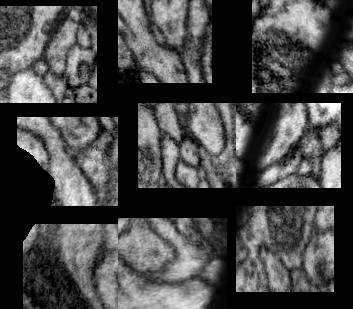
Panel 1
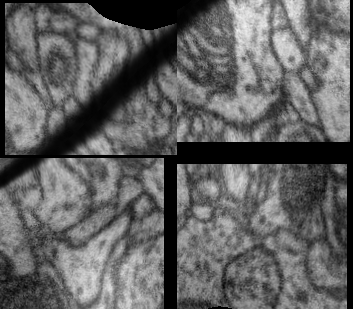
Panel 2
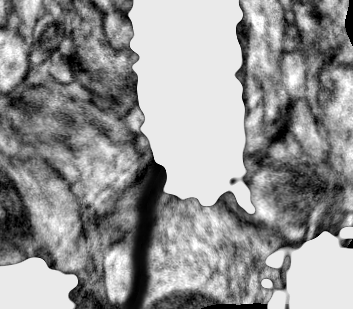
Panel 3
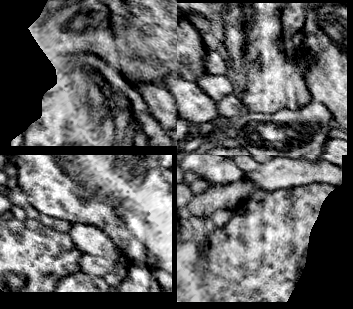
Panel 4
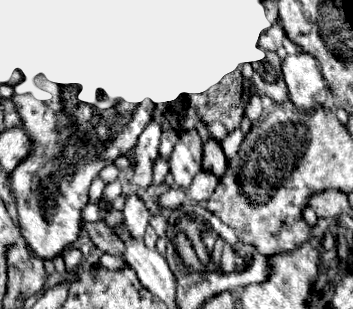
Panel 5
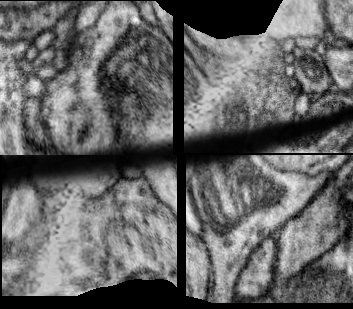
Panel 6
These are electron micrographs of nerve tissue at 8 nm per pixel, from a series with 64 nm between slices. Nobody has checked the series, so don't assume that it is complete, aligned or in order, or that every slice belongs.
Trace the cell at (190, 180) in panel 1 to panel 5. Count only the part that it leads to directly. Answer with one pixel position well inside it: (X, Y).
(204, 185)

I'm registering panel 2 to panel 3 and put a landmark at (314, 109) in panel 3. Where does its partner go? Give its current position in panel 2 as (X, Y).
(306, 79)

